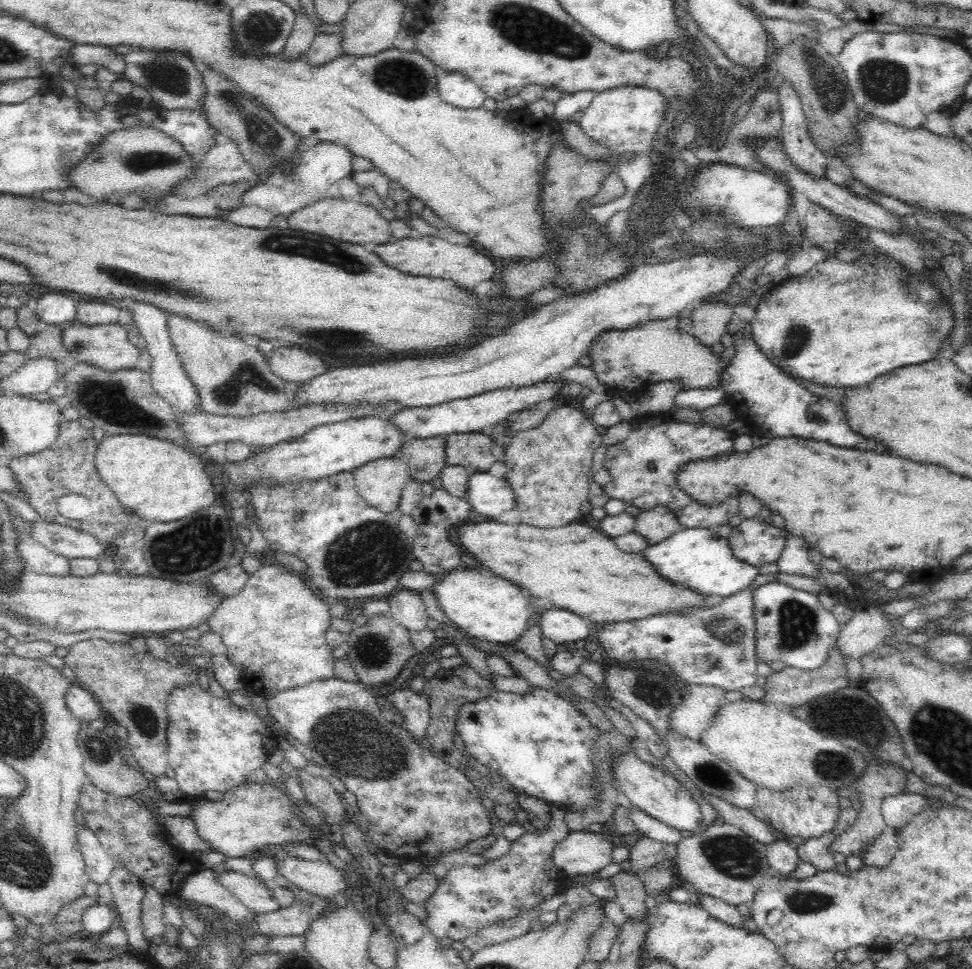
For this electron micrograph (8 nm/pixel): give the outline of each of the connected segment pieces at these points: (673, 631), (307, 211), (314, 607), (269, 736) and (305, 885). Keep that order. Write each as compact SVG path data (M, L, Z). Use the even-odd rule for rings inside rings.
M776 573L756 576L753 584L745 590L725 597L714 606L702 605L701 607L688 607L685 611L670 611L654 613L636 620L608 621L595 623L596 637L593 645L598 647L604 657L608 657L620 666L641 665L643 661L654 661L666 665L672 677L679 684L702 684L704 686L717 686L722 690L740 691L746 686L754 686L757 672L757 659L755 647L755 624L752 608L752 588L760 584L772 582Z
M342 196L339 198L325 197L314 201L296 210L294 214L290 214L288 222L290 222L290 228L294 230L326 234L330 238L334 236L346 242L356 242L356 244L364 244L364 242L384 244L392 236L390 221L382 217L372 205L361 203L358 200L345 199Z
M275 562L263 563L248 576L240 592L218 604L207 621L209 628L224 639L226 656L242 672L246 688L258 694L271 695L274 691L304 686L316 680L326 680L336 674L336 659L324 637L326 629L329 628L330 605L306 584L303 576L296 576Z
M197 682L178 685L174 687L167 696L166 712L168 717L167 730L167 766L173 768L175 781L179 792L186 795L199 795L203 797L204 792L216 790L228 792L230 788L242 784L255 770L264 768L268 758L277 748L276 738L272 728L258 715L239 709L231 704L228 698L221 698L208 692Z
M289 855L286 861L274 859L274 864L278 875L290 884L322 898L332 899L346 888L340 870L322 859L310 861Z

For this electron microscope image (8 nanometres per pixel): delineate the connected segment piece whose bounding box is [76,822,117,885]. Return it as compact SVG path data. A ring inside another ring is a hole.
M80 822L78 830L76 830L76 842L76 846L84 855L85 869L89 881L98 885L106 884L112 870L117 866L96 833Z

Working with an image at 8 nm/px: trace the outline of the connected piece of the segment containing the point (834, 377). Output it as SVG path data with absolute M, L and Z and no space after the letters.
M860 258L852 262L828 259L819 263L816 268L796 277L787 277L778 283L778 286L769 293L764 294L755 306L755 311L747 315L748 328L752 340L757 347L766 355L766 358L777 366L782 372L786 372L789 377L808 380L818 386L830 386L830 388L860 388L870 384L876 377L882 376L887 372L902 368L911 364L918 364L934 359L941 342L945 339L948 330L952 328L952 316L954 311L948 310L948 305L940 297L940 293L930 287L922 279L918 279L913 271L906 269L904 265L890 258Z

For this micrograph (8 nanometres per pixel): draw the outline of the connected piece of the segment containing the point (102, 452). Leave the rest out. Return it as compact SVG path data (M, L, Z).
M104 435L97 442L94 466L98 478L116 495L124 511L148 522L175 522L213 506L214 491L204 472L206 462L201 453L188 452L171 442L142 435Z

